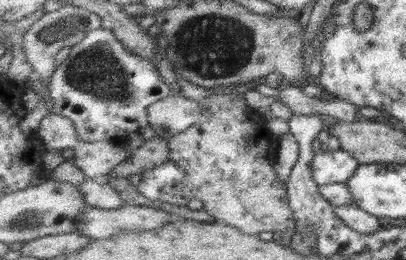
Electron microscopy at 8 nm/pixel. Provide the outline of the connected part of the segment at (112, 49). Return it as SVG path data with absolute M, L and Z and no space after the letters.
M103 27L91 30L82 42L72 47L72 52L51 75L49 95L53 99L53 114L67 117L76 127L79 139L89 143L112 141L126 144L143 133L149 125L148 107L171 95L169 85L161 79L157 66L129 51L113 31Z

